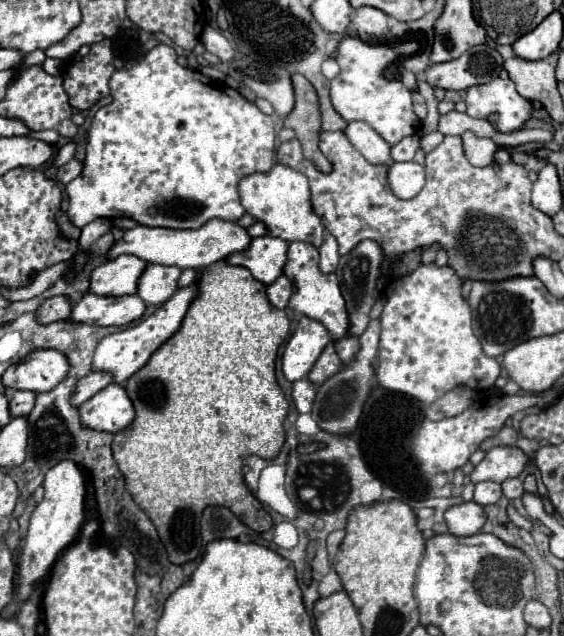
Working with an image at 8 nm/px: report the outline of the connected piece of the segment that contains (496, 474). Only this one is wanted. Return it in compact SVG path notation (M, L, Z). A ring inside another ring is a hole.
M498 446L486 452L484 460L474 468L470 474L470 480L474 484L492 480L492 482L504 482L506 478L516 478L526 464L526 454L518 450L516 446Z

